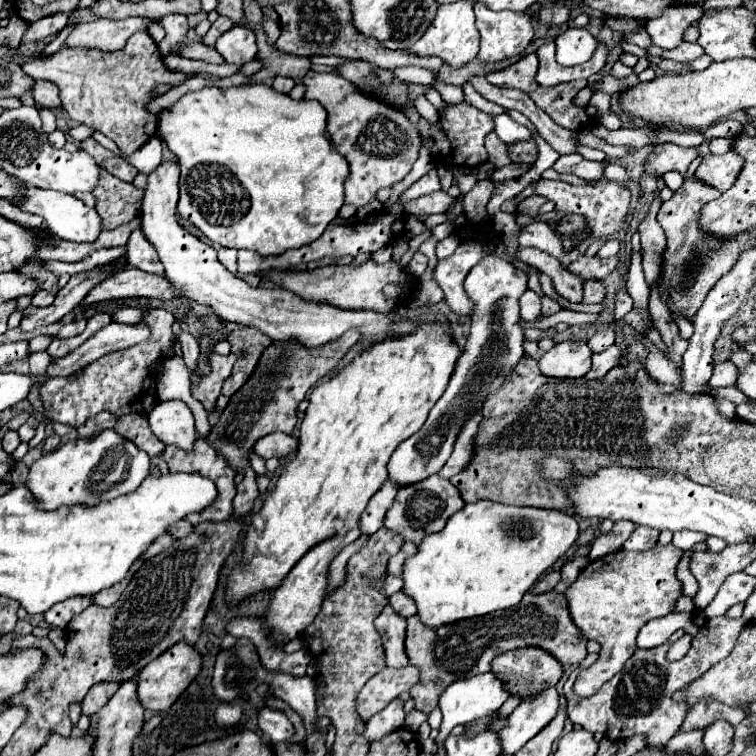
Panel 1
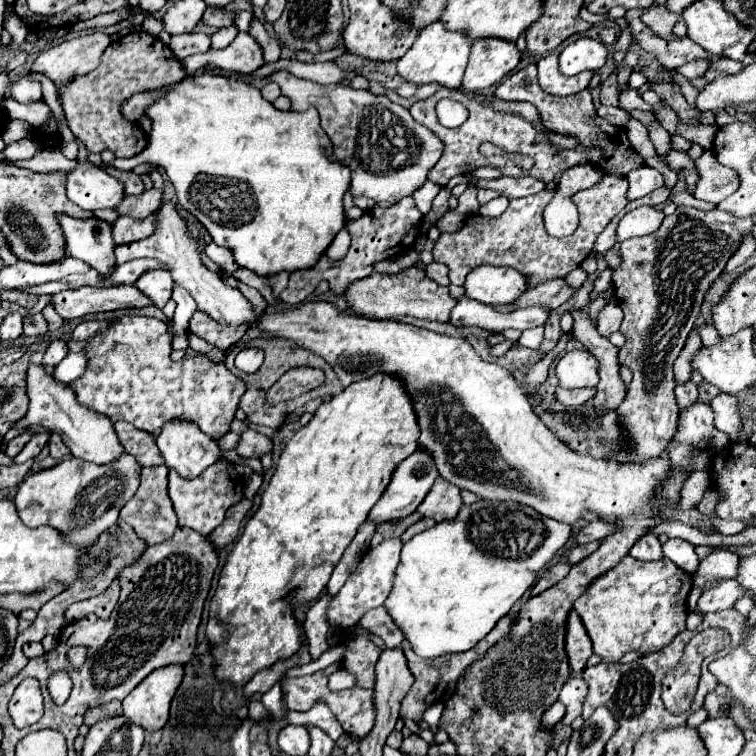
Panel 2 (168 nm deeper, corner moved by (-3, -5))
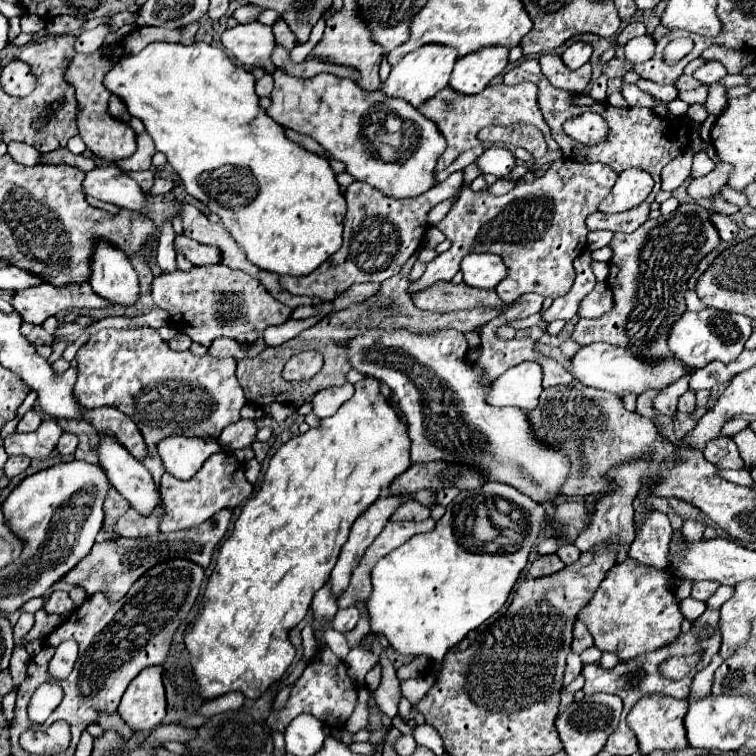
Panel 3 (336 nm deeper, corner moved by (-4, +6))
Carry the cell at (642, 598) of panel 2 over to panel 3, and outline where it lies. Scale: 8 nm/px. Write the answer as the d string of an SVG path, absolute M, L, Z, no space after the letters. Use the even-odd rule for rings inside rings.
M631 559L613 567L601 581L593 599L579 613L579 619L595 639L595 647L615 653L619 661L625 663L675 641L681 629L681 611L675 603L673 577L669 569L649 569Z

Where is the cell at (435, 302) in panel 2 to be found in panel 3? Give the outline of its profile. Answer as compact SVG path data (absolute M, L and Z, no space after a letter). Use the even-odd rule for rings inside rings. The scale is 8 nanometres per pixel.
M435 283L429 289L417 293L413 297L413 303L419 309L427 311L461 311L461 309L475 309L475 307L493 307L493 309L503 309L505 303L497 297L497 293L485 291L485 289L475 289L465 283L455 285L455 283Z

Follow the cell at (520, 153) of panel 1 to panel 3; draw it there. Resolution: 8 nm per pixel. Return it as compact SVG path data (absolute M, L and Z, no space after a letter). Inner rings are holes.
M521 83L521 85L489 85L483 93L477 95L461 95L457 91L453 91L451 87L445 87L441 93L437 93L437 97L429 99L421 109L419 109L427 119L433 119L433 123L437 125L437 129L441 131L441 135L447 141L447 149L445 153L439 157L437 161L437 171L443 171L445 167L449 167L463 151L481 145L481 141L477 139L477 133L487 127L487 125L513 125L513 123L529 123L541 129L545 141L547 141L547 153L539 159L539 165L543 163L553 163L555 159L563 157L559 145L553 141L551 131L545 123L545 119L541 117L539 105L537 105L537 85L533 83Z

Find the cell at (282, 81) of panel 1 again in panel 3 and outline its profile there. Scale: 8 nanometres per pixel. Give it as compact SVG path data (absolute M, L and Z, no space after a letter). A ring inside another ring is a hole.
M263 75L261 79L257 79L257 83L255 83L255 93L257 93L259 97L267 97L267 95L271 93L271 89L273 89L273 77L271 77L271 75Z

